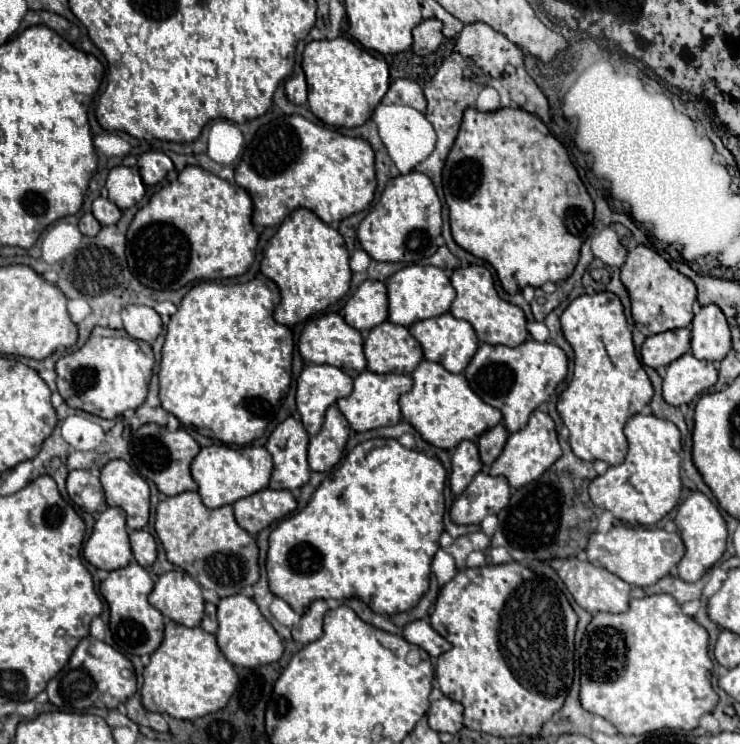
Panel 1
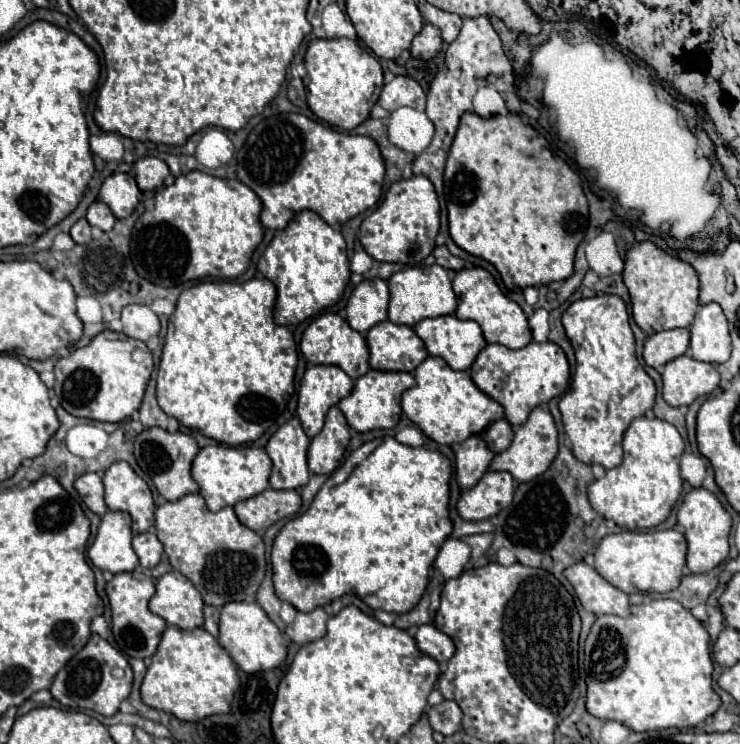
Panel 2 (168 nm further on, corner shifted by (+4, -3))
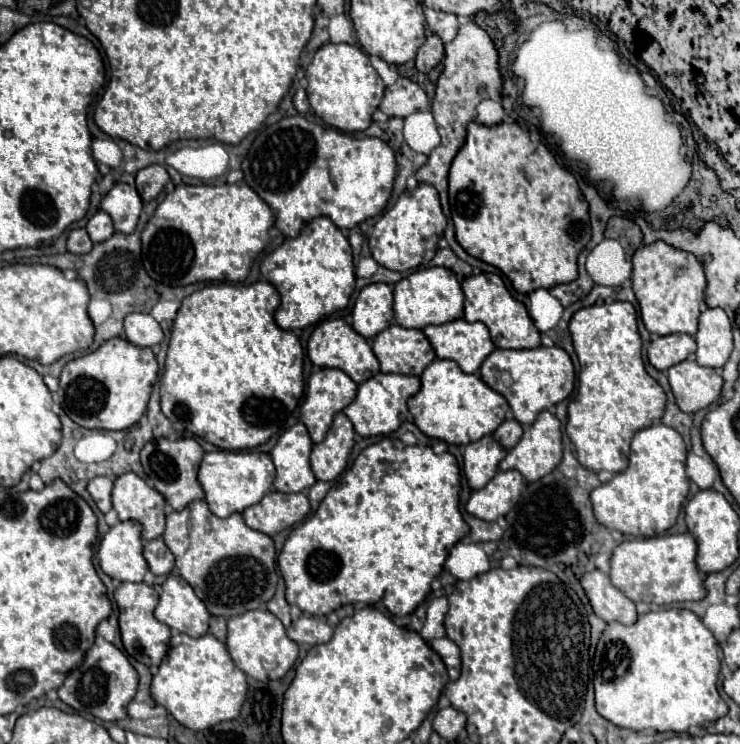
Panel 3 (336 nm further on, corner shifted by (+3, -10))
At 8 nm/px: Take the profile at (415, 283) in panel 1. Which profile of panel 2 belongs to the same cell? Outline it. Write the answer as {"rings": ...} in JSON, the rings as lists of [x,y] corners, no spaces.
{"rings":[[[423,265],[423,267],[409,267],[389,277],[389,321],[395,325],[409,325],[413,327],[421,319],[427,317],[441,317],[451,315],[457,307],[455,293],[451,289],[451,279],[447,269],[439,265]]]}

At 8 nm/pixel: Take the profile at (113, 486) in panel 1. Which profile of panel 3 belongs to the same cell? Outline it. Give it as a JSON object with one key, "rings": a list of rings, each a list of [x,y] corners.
{"rings":[[[134,472],[122,474],[114,482],[112,504],[120,520],[136,520],[144,526],[142,538],[154,540],[164,532],[166,500],[160,492],[150,488]]]}

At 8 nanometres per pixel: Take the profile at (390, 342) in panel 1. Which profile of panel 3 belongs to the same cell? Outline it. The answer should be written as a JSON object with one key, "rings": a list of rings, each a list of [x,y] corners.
{"rings":[[[388,326],[372,340],[372,350],[380,362],[382,372],[398,372],[420,376],[424,368],[436,358],[426,334],[416,328]]]}

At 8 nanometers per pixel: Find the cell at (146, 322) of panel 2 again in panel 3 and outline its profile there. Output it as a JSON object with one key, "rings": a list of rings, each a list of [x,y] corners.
{"rings":[[[144,312],[128,314],[124,320],[124,330],[126,338],[136,346],[154,346],[164,338],[160,324],[150,314]]]}

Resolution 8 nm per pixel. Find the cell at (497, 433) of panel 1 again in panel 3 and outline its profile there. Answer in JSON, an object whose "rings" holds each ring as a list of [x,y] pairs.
{"rings":[[[504,420],[496,430],[494,430],[494,438],[506,448],[510,450],[514,444],[518,444],[522,436],[522,426],[516,420]]]}

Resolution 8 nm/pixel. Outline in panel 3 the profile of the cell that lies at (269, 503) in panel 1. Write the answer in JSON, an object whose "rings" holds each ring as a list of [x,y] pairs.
{"rings":[[[268,492],[258,504],[246,508],[242,512],[246,524],[258,532],[274,536],[306,518],[310,512],[308,496],[284,494],[284,492]]]}

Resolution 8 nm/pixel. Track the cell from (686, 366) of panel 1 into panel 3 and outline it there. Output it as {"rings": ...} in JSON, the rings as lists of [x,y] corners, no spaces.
{"rings":[[[684,360],[668,370],[668,380],[682,412],[708,408],[718,400],[722,376],[714,368],[704,368],[694,360]]]}

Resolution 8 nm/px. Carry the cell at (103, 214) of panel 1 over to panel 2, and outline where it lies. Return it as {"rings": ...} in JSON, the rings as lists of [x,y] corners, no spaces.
{"rings":[[[95,201],[95,203],[91,203],[89,209],[87,209],[87,221],[89,221],[93,227],[99,227],[101,231],[109,231],[109,229],[113,229],[113,225],[115,225],[117,219],[113,217],[111,209],[109,209],[105,203]]]}

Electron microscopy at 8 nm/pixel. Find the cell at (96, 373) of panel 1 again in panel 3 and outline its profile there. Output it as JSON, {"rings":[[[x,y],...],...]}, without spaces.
{"rings":[[[112,338],[98,350],[78,356],[62,368],[58,396],[62,400],[62,410],[78,426],[126,430],[146,412],[152,386],[158,377],[158,362],[150,348],[136,346],[124,338]]]}

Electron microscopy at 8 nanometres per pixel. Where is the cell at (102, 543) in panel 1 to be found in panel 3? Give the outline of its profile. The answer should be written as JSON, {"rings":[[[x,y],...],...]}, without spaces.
{"rings":[[[134,520],[118,522],[98,546],[100,568],[114,580],[142,582],[148,570],[142,548],[142,524]]]}

